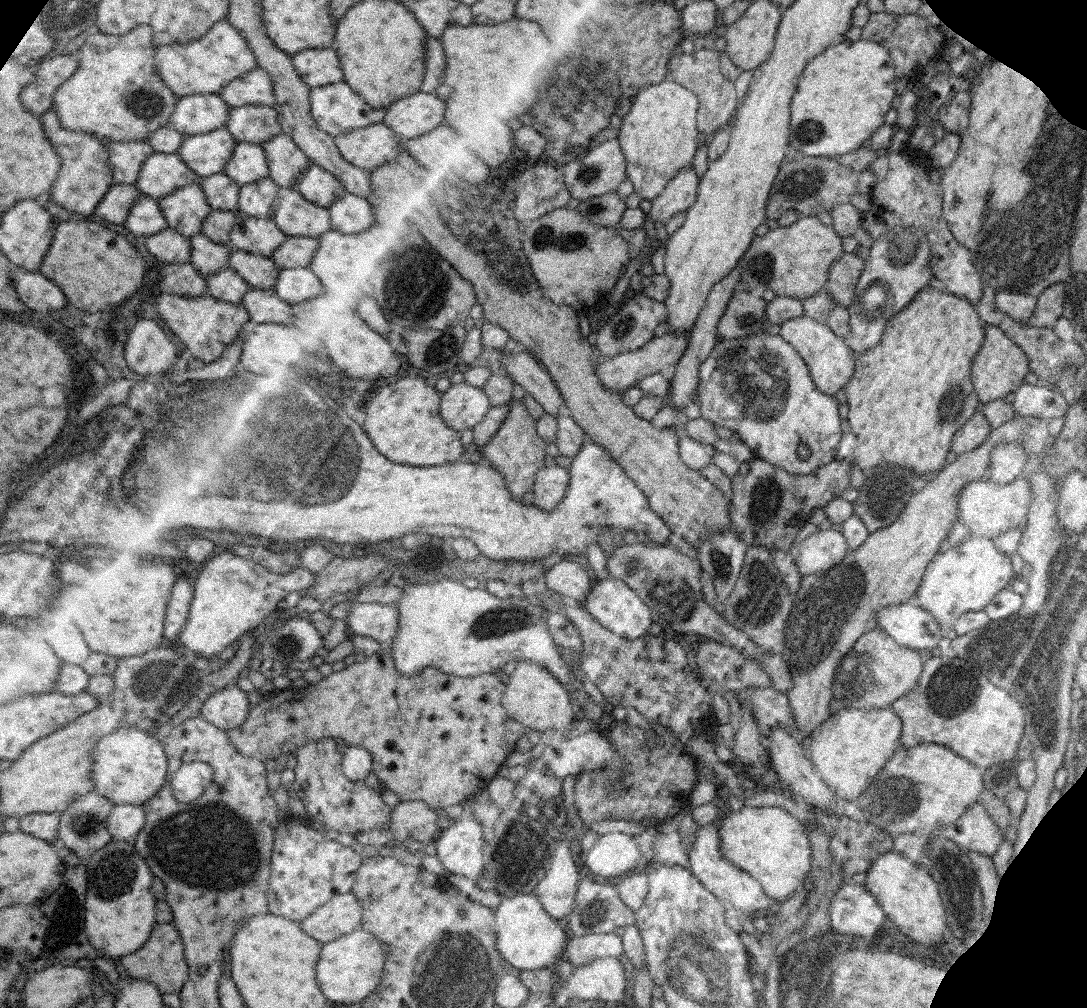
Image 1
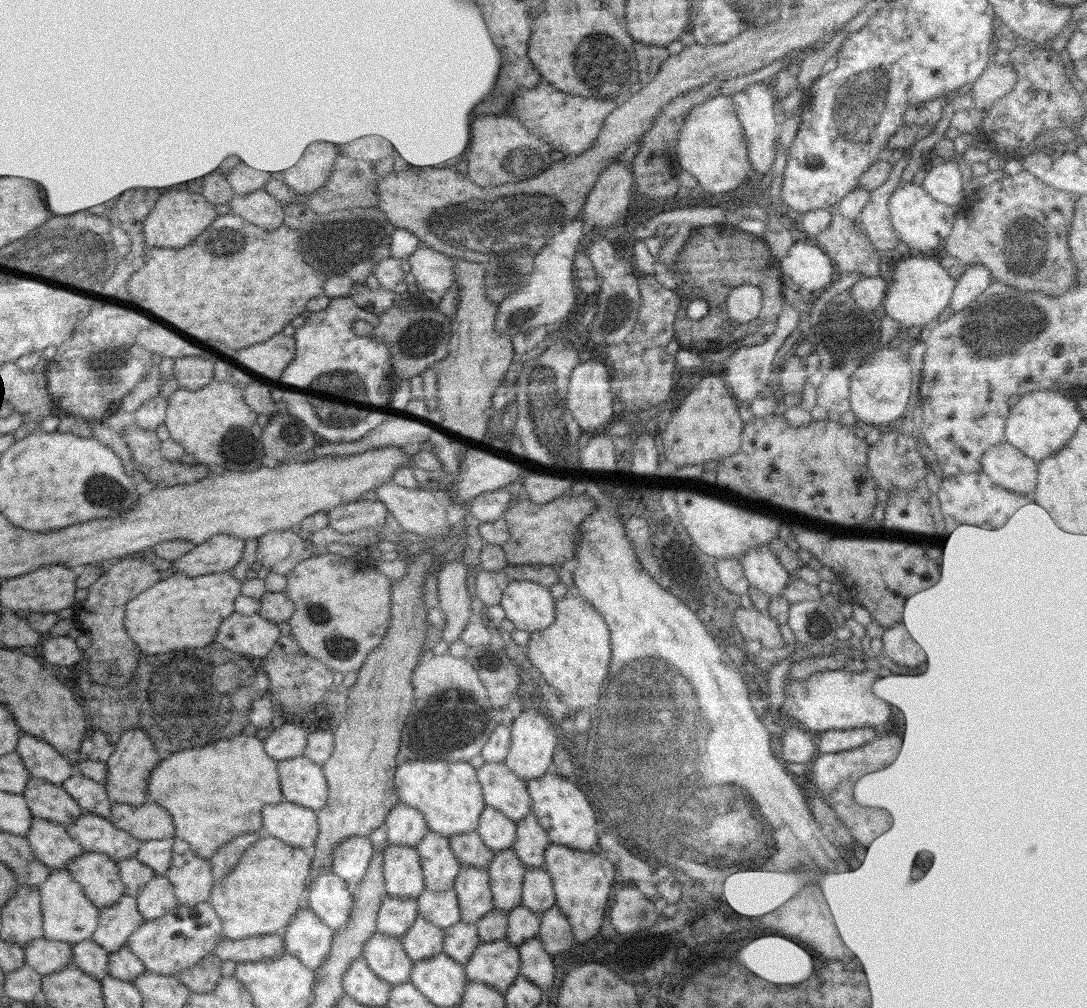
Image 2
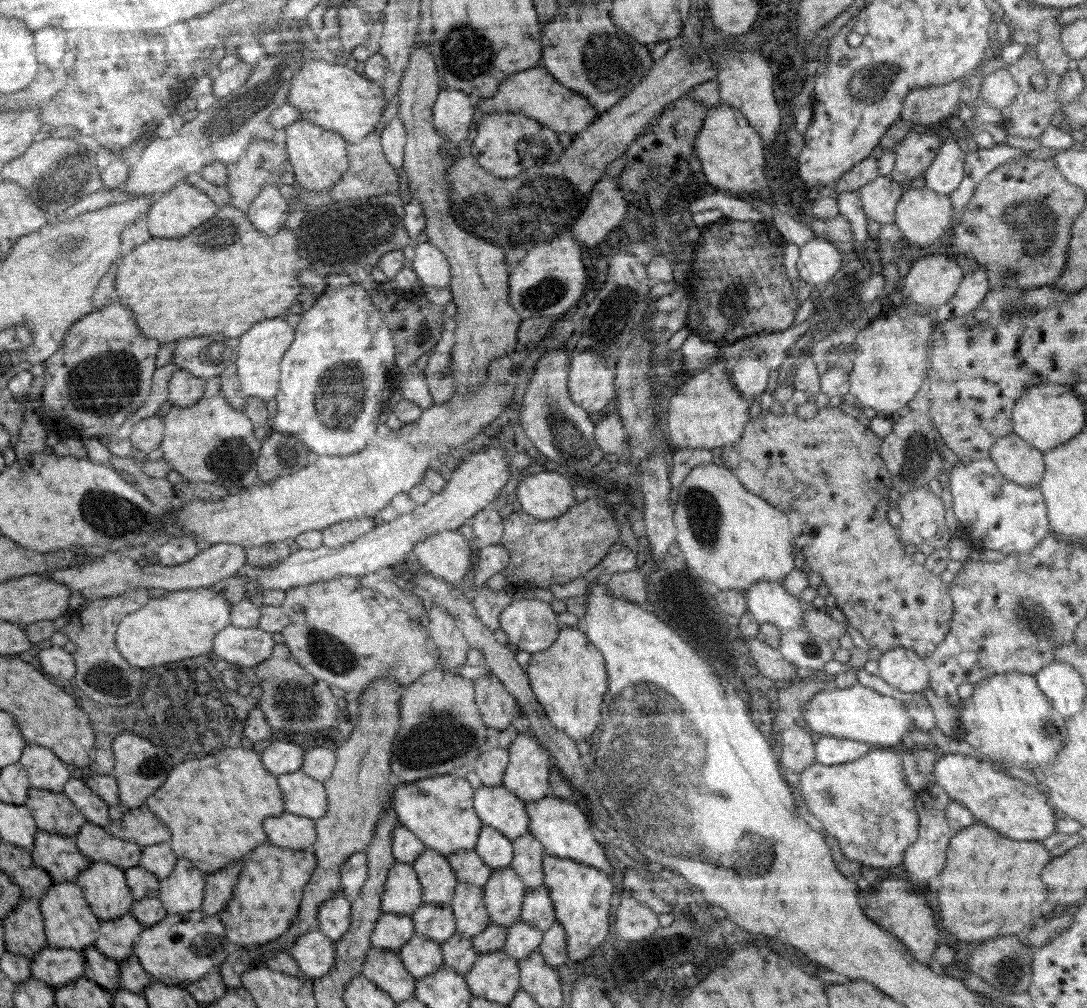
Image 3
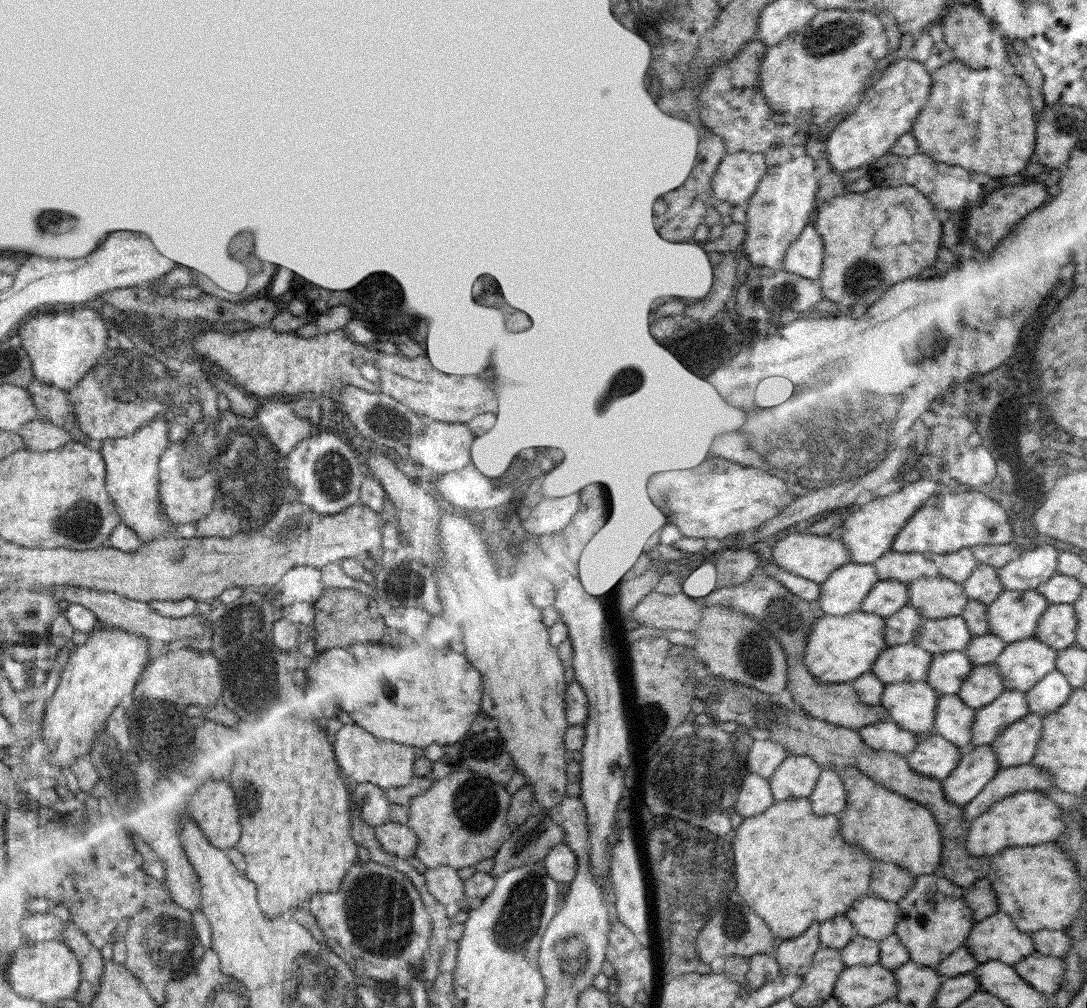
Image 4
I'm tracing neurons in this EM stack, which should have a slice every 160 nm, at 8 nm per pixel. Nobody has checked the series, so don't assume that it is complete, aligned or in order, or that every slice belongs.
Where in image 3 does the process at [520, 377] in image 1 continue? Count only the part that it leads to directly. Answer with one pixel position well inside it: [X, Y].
[443, 627]

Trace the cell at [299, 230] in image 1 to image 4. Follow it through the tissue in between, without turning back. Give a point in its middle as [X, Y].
[896, 662]

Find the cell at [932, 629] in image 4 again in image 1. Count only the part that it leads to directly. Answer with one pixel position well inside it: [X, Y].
[253, 236]

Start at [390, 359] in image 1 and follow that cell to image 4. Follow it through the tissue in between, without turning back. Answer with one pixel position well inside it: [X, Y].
[812, 556]

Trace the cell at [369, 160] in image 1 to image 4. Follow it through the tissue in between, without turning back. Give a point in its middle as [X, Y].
[886, 734]

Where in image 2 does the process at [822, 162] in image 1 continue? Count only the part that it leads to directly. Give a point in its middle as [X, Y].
[145, 447]

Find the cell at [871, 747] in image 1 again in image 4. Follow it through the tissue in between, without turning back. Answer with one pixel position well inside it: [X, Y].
[133, 463]

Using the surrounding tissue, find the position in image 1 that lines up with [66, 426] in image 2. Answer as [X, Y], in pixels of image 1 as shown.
[875, 136]

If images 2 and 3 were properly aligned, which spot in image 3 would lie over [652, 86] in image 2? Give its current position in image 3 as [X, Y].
[654, 79]

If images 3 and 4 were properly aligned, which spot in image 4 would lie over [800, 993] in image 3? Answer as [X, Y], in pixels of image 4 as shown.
[1068, 316]

